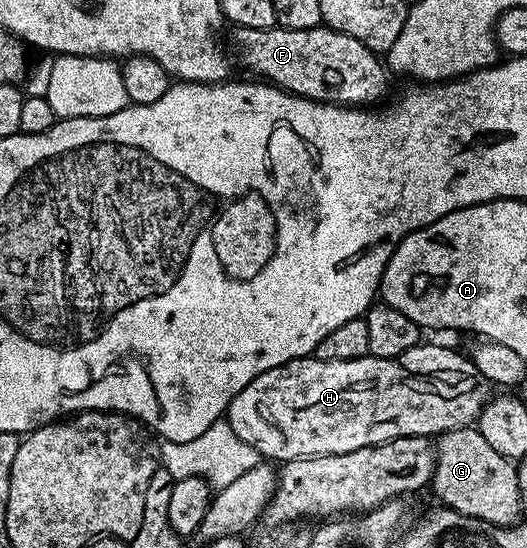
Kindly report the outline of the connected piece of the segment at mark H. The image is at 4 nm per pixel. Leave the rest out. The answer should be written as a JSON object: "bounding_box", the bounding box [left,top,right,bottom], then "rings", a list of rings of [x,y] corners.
{"bounding_box":[225,342,492,462],"rings":[[[420,342],[408,352],[396,356],[393,360],[377,358],[368,354],[356,360],[319,361],[315,359],[314,355],[309,355],[301,357],[300,360],[285,362],[281,366],[277,366],[273,370],[265,370],[265,374],[253,378],[253,382],[249,382],[249,386],[245,386],[245,390],[241,390],[241,394],[237,394],[237,398],[233,398],[233,402],[227,407],[225,419],[228,424],[233,426],[233,432],[237,434],[237,438],[241,438],[241,442],[249,442],[249,446],[253,446],[253,450],[257,450],[260,457],[266,458],[271,462],[276,462],[275,460],[286,462],[289,460],[300,460],[301,458],[313,458],[314,456],[328,456],[329,454],[349,454],[353,450],[361,450],[365,446],[388,444],[390,440],[396,440],[402,436],[435,438],[438,437],[440,432],[448,432],[454,428],[465,428],[474,425],[479,419],[480,411],[486,406],[492,395],[492,383],[479,372],[474,362],[464,353],[462,356],[461,353],[454,352],[451,348],[442,348],[439,344]]]}

